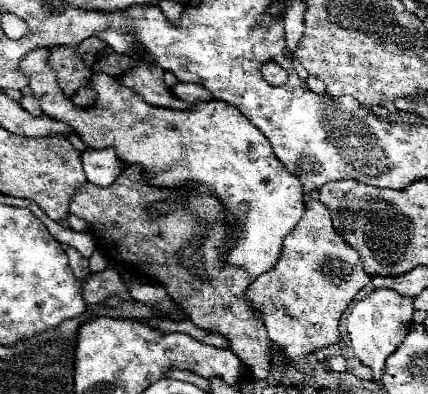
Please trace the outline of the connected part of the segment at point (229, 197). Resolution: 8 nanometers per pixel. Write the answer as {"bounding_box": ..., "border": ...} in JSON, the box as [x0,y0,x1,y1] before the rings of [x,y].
{"bounding_box":[21,47,305,279],"border":[[[39,47],[29,51],[21,61],[21,71],[29,77],[29,87],[47,117],[67,123],[79,133],[87,147],[113,147],[127,165],[143,165],[143,175],[151,185],[207,185],[225,205],[227,221],[235,229],[235,237],[225,257],[227,263],[243,267],[251,279],[257,279],[275,265],[281,253],[283,235],[299,223],[305,211],[303,189],[299,179],[279,163],[265,135],[251,125],[239,109],[217,99],[197,103],[189,111],[151,107],[141,95],[105,73],[95,73],[91,78],[91,87],[98,94],[97,103],[89,109],[81,109],[57,87],[55,71],[47,65],[47,59],[49,49]]]}

